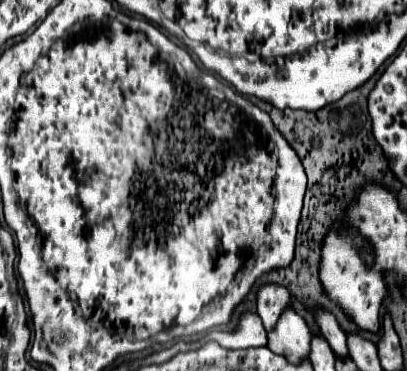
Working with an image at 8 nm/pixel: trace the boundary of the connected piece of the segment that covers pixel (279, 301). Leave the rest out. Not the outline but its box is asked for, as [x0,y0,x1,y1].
[256,283,290,331]

